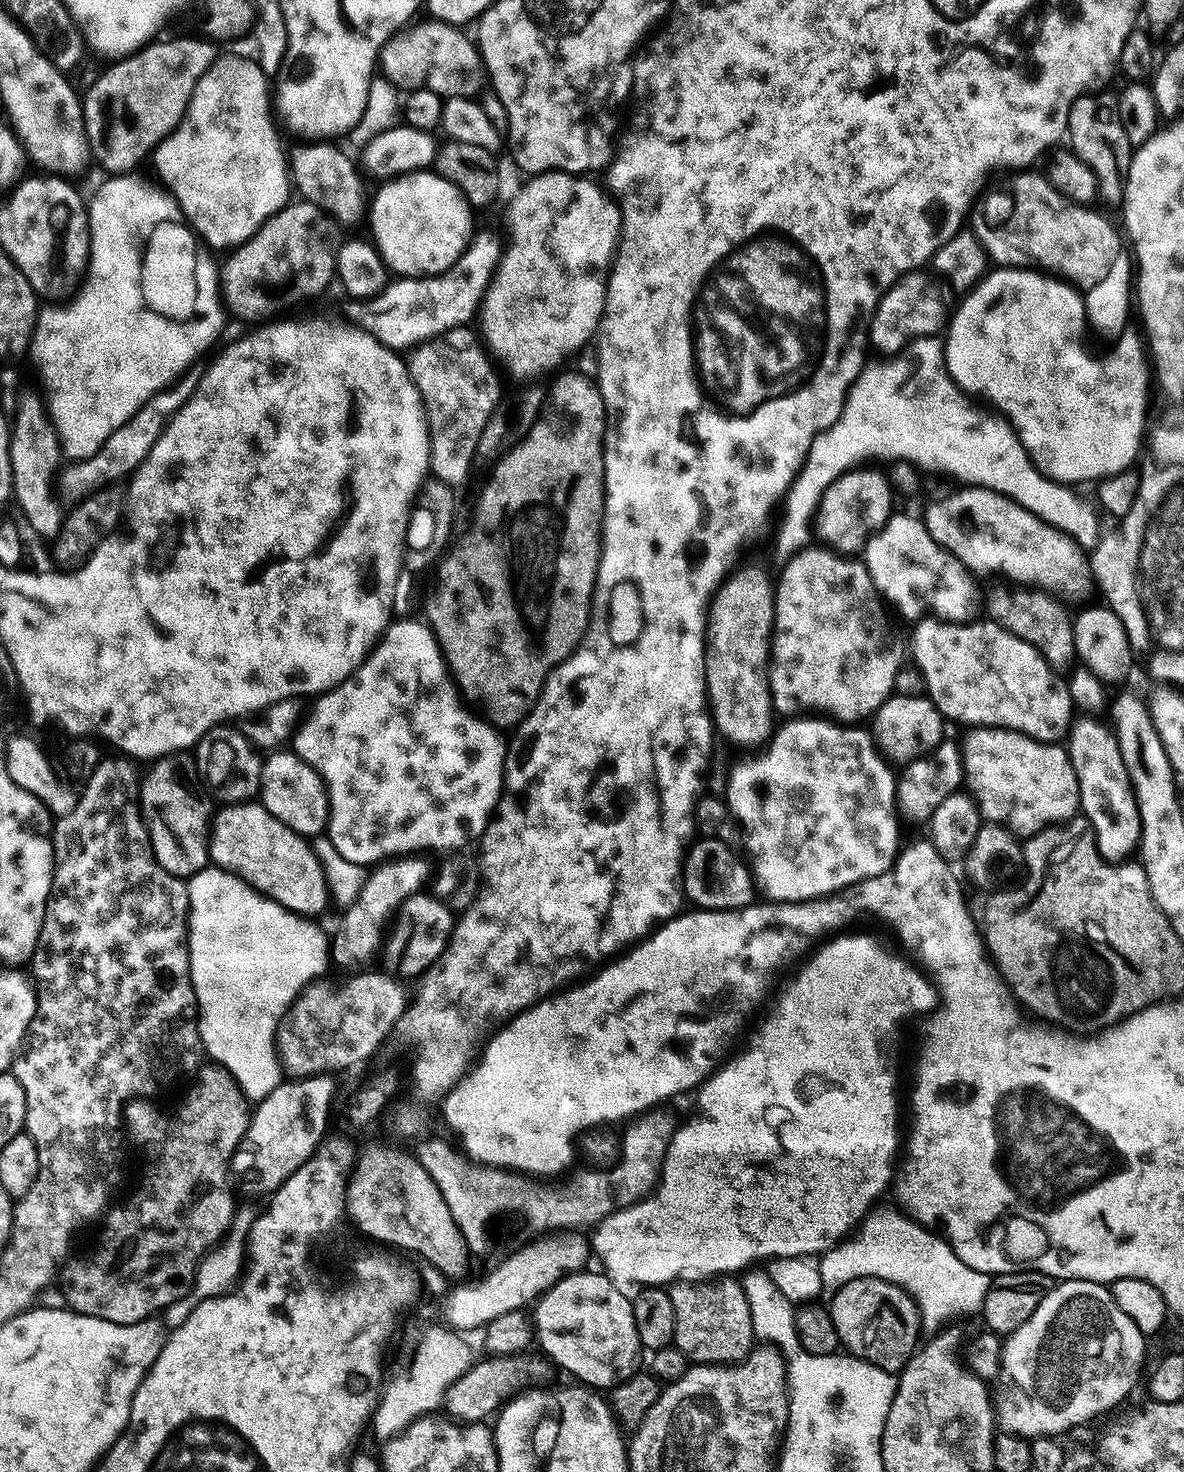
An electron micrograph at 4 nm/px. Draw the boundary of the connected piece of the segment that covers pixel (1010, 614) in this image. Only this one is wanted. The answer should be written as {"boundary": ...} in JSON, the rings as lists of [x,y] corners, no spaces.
{"boundary":[[[1027,586],[1017,587],[1016,592],[996,592],[988,600],[988,612],[995,623],[1000,624],[1010,634],[1022,638],[1034,646],[1053,669],[1071,669],[1076,660],[1074,646],[1073,617],[1063,608],[1065,605],[1049,593],[1033,590]]]}

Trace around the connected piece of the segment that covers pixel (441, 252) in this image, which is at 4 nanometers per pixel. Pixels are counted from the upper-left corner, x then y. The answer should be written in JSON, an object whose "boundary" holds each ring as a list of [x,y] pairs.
{"boundary":[[[432,170],[405,173],[383,184],[385,185],[377,192],[373,202],[371,199],[368,222],[372,224],[373,243],[385,264],[393,273],[404,278],[438,276],[441,272],[447,272],[468,247],[474,232],[474,227],[472,228],[474,212],[464,199],[464,195],[449,180],[436,175]]]}

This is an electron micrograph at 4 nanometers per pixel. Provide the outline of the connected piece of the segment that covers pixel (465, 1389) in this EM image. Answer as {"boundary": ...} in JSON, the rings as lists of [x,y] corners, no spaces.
{"boundary":[[[532,1355],[492,1356],[461,1372],[444,1399],[447,1415],[460,1422],[484,1422],[489,1419],[488,1415],[491,1417],[501,1407],[500,1396],[511,1398],[517,1395],[518,1390],[532,1390],[547,1385],[544,1383],[551,1378],[553,1365],[543,1355]]]}

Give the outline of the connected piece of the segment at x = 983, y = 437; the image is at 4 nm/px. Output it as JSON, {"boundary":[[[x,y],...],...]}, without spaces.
{"boundary":[[[936,338],[913,339],[902,354],[880,358],[877,364],[869,363],[865,366],[848,391],[843,413],[830,425],[827,432],[820,432],[814,438],[812,445],[816,448],[816,460],[809,456],[804,459],[803,469],[797,472],[796,480],[788,490],[786,499],[792,503],[792,532],[800,532],[800,516],[815,515],[824,492],[836,481],[839,473],[851,472],[869,462],[876,462],[872,460],[888,460],[887,462],[907,462],[925,473],[945,472],[956,480],[964,480],[960,482],[968,486],[991,488],[1009,497],[1014,503],[1021,504],[1027,512],[1040,508],[1037,518],[1045,520],[1047,516],[1056,516],[1052,525],[1059,532],[1073,537],[1082,546],[1091,545],[1092,536],[1101,535],[1095,514],[1072,493],[1075,491],[1069,485],[1049,480],[1036,467],[1033,457],[1028,455],[1012,425],[1003,415],[975,408],[955,383],[959,384],[946,363],[945,345],[941,341],[939,344]]]}

